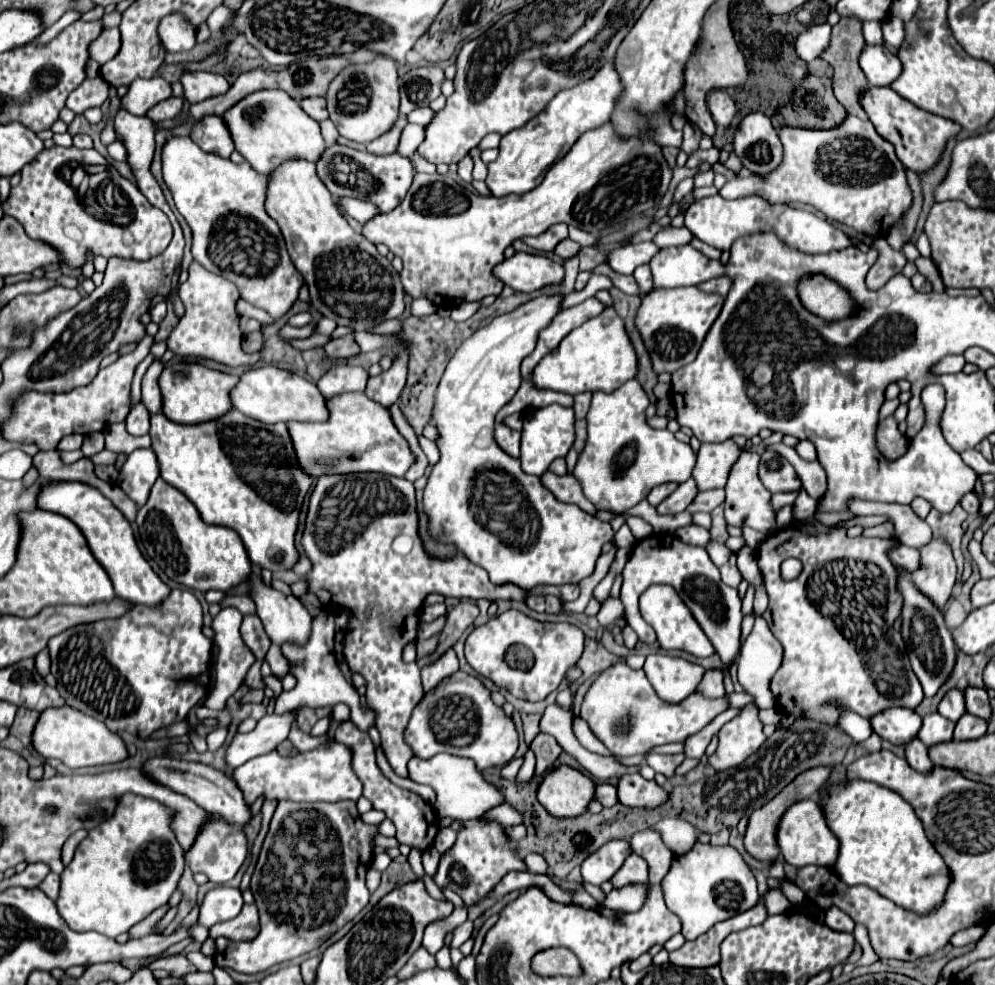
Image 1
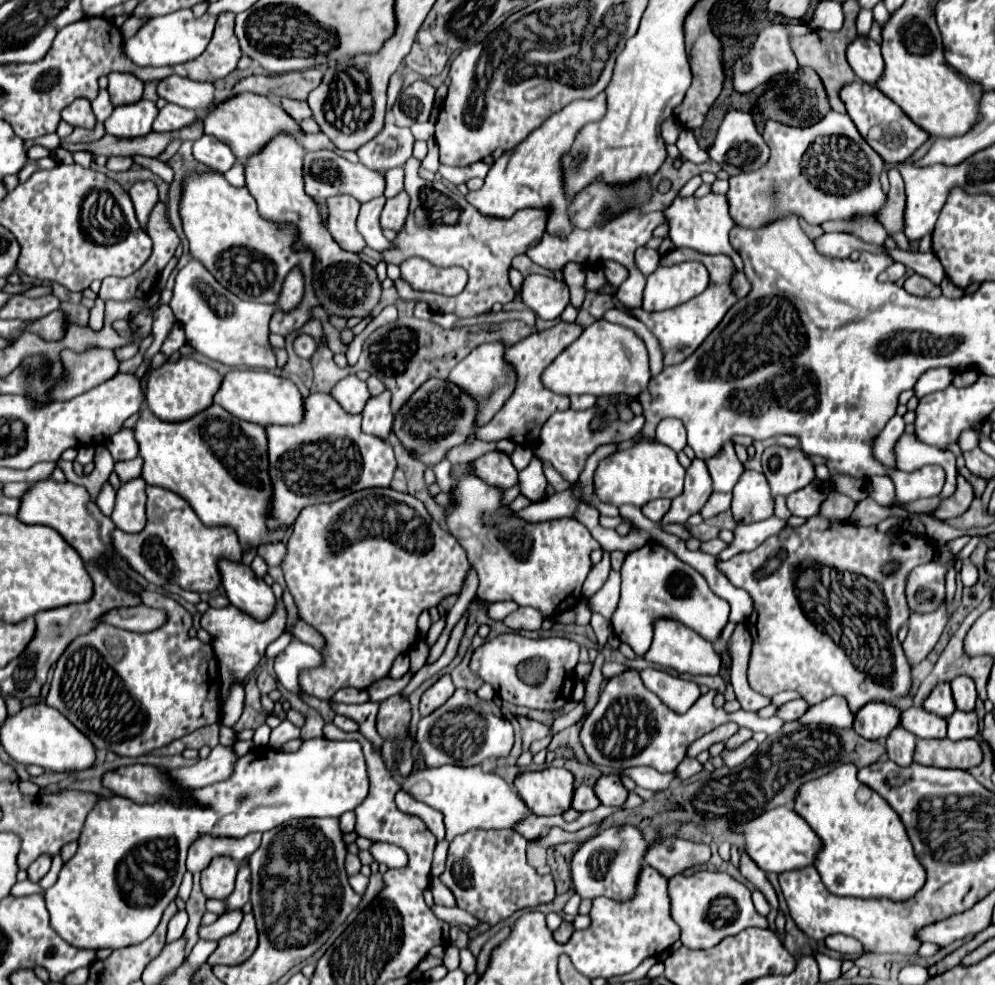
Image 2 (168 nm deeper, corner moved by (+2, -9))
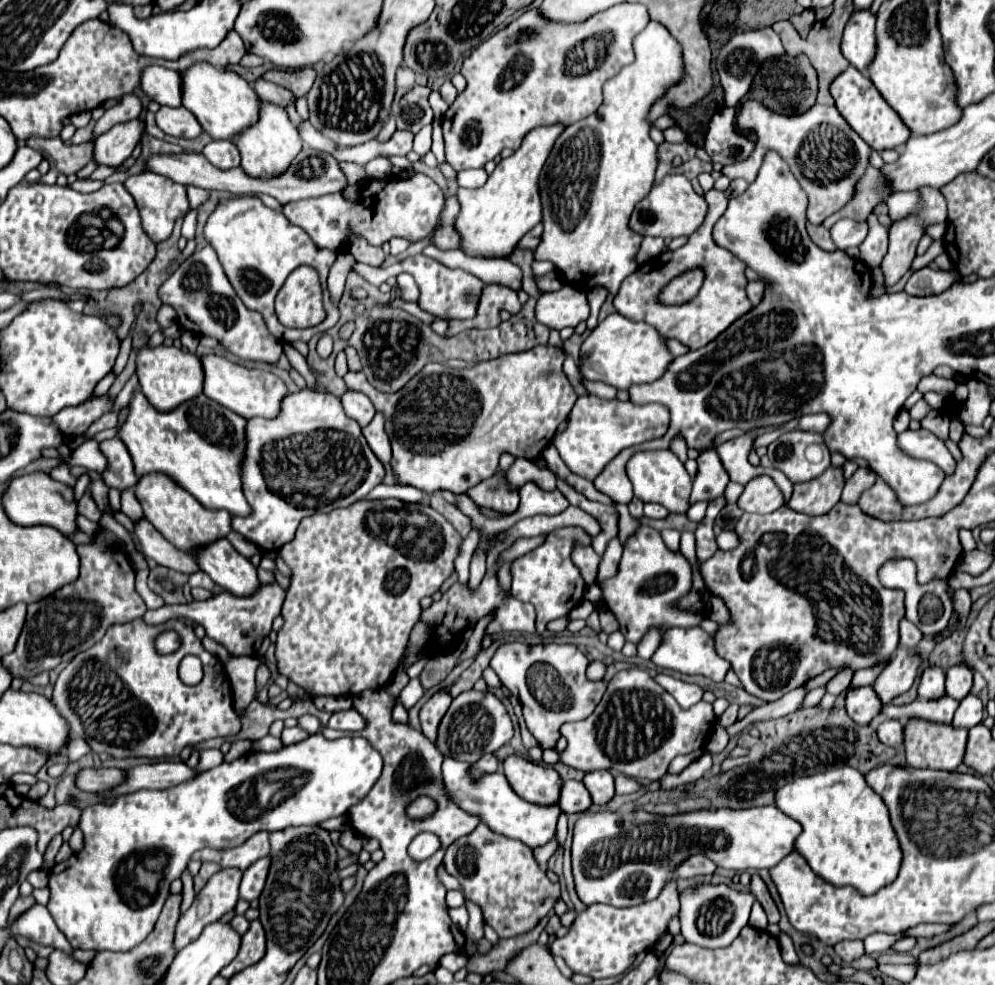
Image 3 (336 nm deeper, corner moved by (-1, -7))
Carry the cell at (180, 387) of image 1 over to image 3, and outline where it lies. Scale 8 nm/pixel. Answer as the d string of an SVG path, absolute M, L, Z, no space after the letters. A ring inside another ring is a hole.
M141 347L137 349L137 379L143 395L149 399L149 403L159 411L171 411L173 407L181 405L183 401L189 401L197 397L203 391L203 367L201 359L189 351L181 351L177 347Z

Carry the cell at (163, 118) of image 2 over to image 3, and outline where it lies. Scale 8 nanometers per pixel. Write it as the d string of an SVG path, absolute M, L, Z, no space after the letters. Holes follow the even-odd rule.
M161 107L155 113L155 121L157 121L157 127L171 137L195 139L203 133L195 115L185 107Z

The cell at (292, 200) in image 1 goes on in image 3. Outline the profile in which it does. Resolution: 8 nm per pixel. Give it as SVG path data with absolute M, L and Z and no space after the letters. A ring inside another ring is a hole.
M261 103L259 107L259 123L253 123L247 127L247 131L241 131L231 143L241 153L241 167L253 175L253 177L275 177L283 169L291 165L291 161L301 151L301 137L295 129L295 125L289 121L283 107L275 107L273 103Z

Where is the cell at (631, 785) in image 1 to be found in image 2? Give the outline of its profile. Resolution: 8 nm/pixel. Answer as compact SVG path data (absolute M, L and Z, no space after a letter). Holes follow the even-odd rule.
M616 773L602 775L598 779L594 791L596 791L600 803L608 805L608 807L622 807L628 799L628 789L622 785L622 781Z

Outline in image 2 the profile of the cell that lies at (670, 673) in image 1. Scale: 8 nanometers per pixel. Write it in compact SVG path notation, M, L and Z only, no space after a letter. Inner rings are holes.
M648 667L640 671L640 677L644 685L676 713L686 713L690 705L694 705L694 701L700 697L700 687L694 681L674 677L666 671Z

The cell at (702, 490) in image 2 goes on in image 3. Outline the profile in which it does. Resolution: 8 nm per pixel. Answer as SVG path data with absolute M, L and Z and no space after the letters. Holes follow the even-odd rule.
M715 449L701 453L697 463L699 463L699 471L697 471L697 477L693 479L691 503L711 501L711 499L723 495L723 491L729 483L729 475L727 475L727 471L723 471L723 463L721 463L719 455L715 453Z

